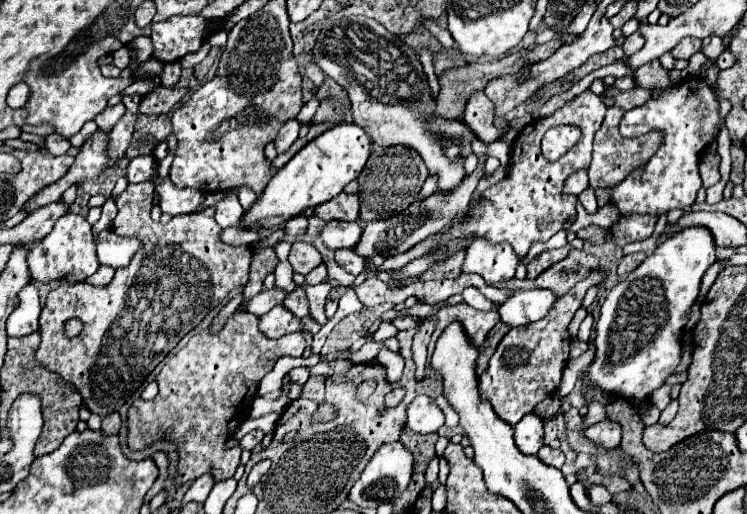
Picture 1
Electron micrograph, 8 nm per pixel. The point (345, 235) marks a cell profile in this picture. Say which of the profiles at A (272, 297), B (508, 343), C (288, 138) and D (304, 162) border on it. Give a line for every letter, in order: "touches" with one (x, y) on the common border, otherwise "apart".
A: apart
B: apart
C: apart
D: apart

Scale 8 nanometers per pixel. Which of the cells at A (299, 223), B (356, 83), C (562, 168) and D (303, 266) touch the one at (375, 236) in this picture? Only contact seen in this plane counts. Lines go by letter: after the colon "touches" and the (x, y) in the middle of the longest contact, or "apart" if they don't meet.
A: apart
B: touches (453, 188)
C: touches (468, 207)
D: apart

